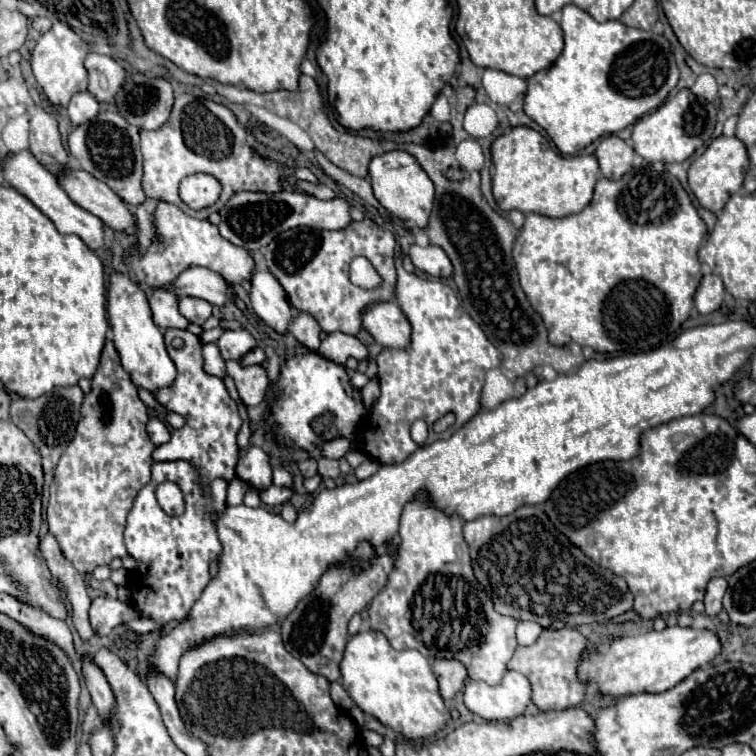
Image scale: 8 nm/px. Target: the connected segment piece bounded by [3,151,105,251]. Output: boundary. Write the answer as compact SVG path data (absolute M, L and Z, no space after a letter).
M21 151L21 153L11 153L3 165L3 175L5 179L19 191L23 193L33 205L37 205L57 227L59 233L63 235L79 235L85 245L93 251L103 249L103 241L105 241L105 229L103 229L103 221L99 217L95 217L93 213L85 211L83 207L79 207L77 203L73 203L69 199L69 195L61 189L61 185L57 183L57 179L45 171L45 167L41 167L41 163L29 153L29 151Z

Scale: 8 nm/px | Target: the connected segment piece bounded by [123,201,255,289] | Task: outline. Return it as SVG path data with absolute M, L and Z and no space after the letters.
M159 201L153 217L155 217L155 243L151 243L145 253L141 253L139 247L135 245L127 249L123 255L125 265L129 267L129 271L135 275L139 283L145 283L155 289L167 287L177 279L181 271L197 265L219 273L229 285L251 279L251 273L255 269L255 261L251 259L251 255L243 247L237 247L227 239L223 239L219 229L207 219L197 221L185 215L177 205L165 201Z

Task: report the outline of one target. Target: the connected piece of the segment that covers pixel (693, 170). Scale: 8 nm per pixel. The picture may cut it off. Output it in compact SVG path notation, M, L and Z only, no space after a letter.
M721 135L717 139L713 139L713 143L705 149L705 153L699 159L695 159L691 163L691 167L689 167L689 187L695 193L697 201L705 209L719 213L725 207L727 199L741 191L747 167L749 167L749 159L747 159L745 145L737 137Z

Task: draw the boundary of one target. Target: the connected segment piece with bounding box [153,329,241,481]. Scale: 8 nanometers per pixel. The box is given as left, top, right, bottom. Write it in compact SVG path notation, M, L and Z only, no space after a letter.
M165 329L165 345L171 361L177 367L177 379L165 387L157 389L153 397L173 413L185 417L185 425L171 433L171 441L157 447L153 453L153 461L189 461L205 479L221 477L231 481L235 477L235 465L239 457L237 447L237 431L241 429L241 417L237 411L237 403L229 397L223 379L205 373L203 355L201 355L201 339L183 329Z

